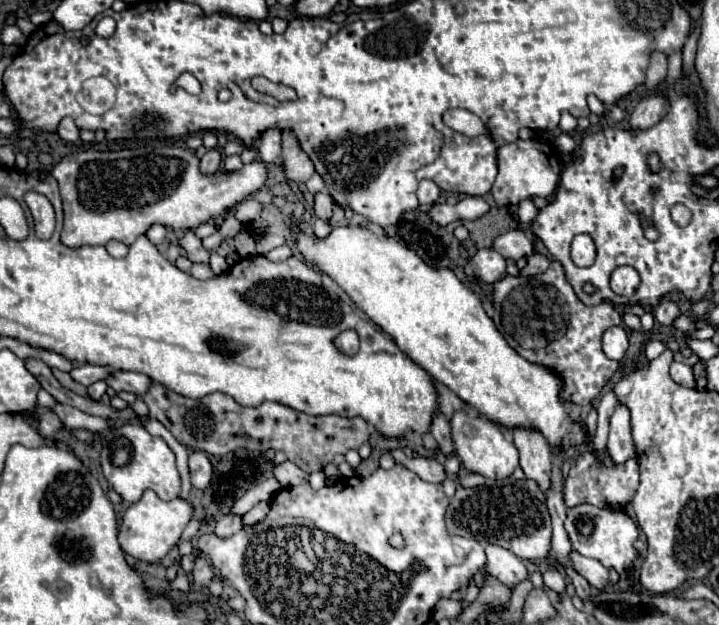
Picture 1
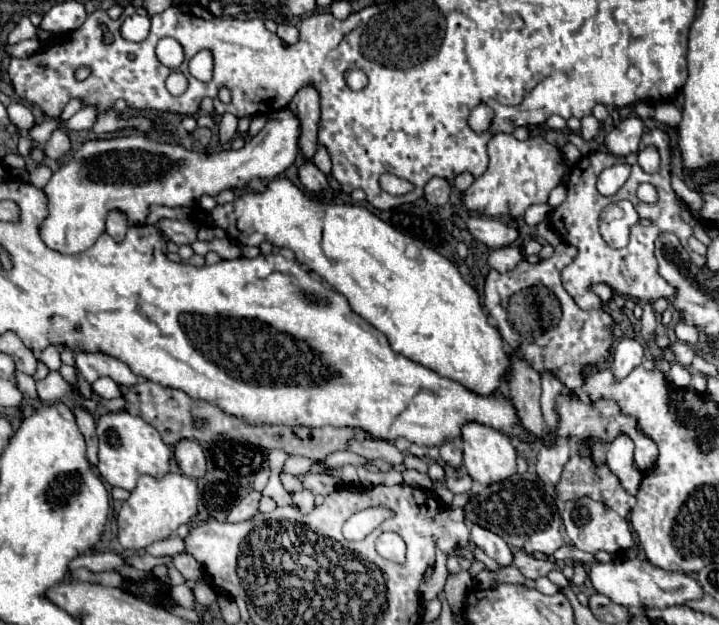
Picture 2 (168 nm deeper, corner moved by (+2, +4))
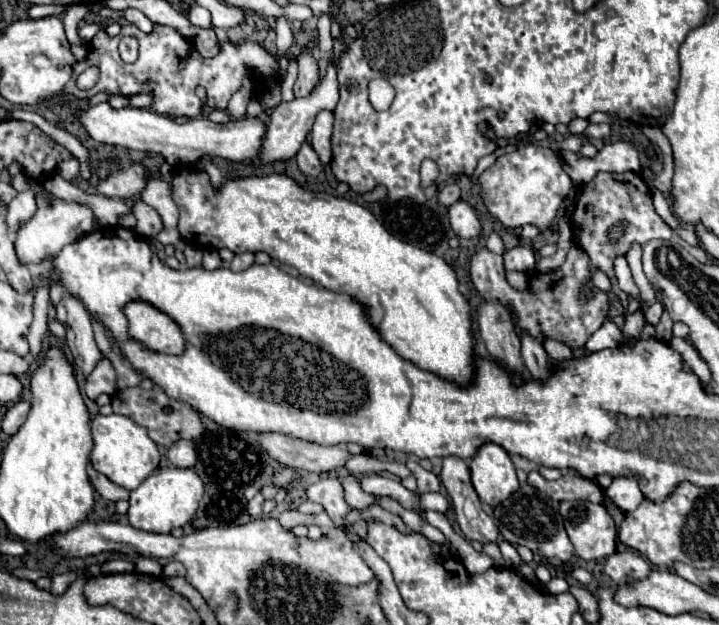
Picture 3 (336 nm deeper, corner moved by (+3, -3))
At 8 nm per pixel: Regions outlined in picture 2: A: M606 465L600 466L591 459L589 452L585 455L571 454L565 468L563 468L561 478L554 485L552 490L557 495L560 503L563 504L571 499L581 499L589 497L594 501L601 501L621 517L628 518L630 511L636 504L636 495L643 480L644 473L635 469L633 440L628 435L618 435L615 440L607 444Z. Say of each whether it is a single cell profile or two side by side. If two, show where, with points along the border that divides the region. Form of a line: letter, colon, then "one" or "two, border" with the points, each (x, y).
A: two, border (606, 464), (620, 484), (630, 494), (635, 496)

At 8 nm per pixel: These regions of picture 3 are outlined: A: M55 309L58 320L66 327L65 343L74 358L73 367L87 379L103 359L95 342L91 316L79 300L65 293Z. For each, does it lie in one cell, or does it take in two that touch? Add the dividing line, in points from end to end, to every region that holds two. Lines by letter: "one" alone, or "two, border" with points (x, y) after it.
A: one

